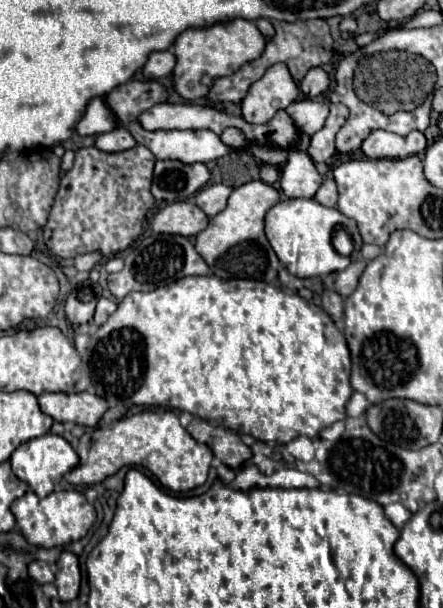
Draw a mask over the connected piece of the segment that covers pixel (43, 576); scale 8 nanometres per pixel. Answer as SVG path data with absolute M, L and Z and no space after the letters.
M35 560L35 562L31 562L29 564L29 574L31 574L31 578L35 580L35 582L39 582L39 584L47 584L47 582L53 582L53 570L49 568L49 564L47 562L39 562L39 560Z

